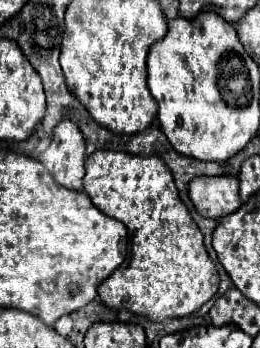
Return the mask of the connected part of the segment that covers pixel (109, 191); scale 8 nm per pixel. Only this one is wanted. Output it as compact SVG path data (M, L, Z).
M96 150L86 158L84 192L104 214L128 228L132 244L128 268L118 268L98 286L104 306L130 310L152 322L162 322L196 312L218 292L218 270L162 158Z

